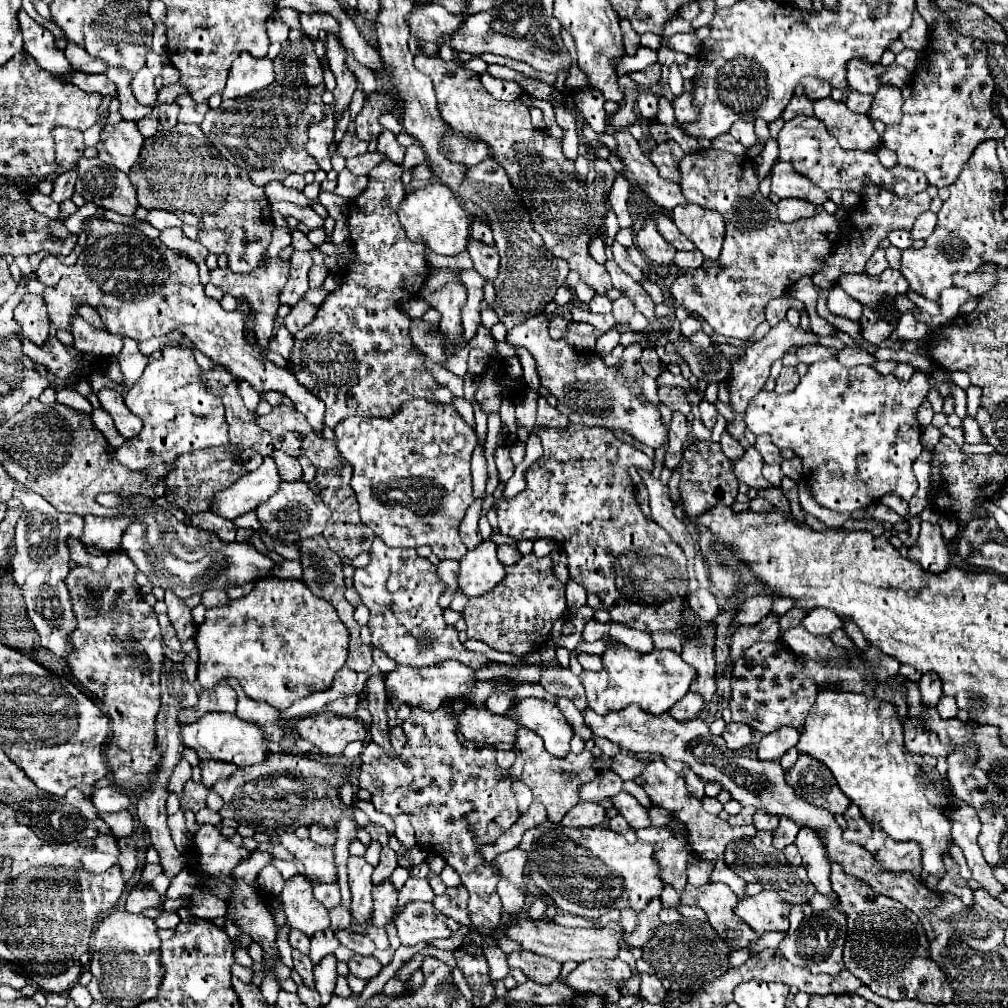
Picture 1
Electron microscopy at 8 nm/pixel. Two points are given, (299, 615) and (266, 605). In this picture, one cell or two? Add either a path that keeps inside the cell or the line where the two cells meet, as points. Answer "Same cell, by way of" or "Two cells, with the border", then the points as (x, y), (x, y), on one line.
Same cell, by way of (286, 621)

